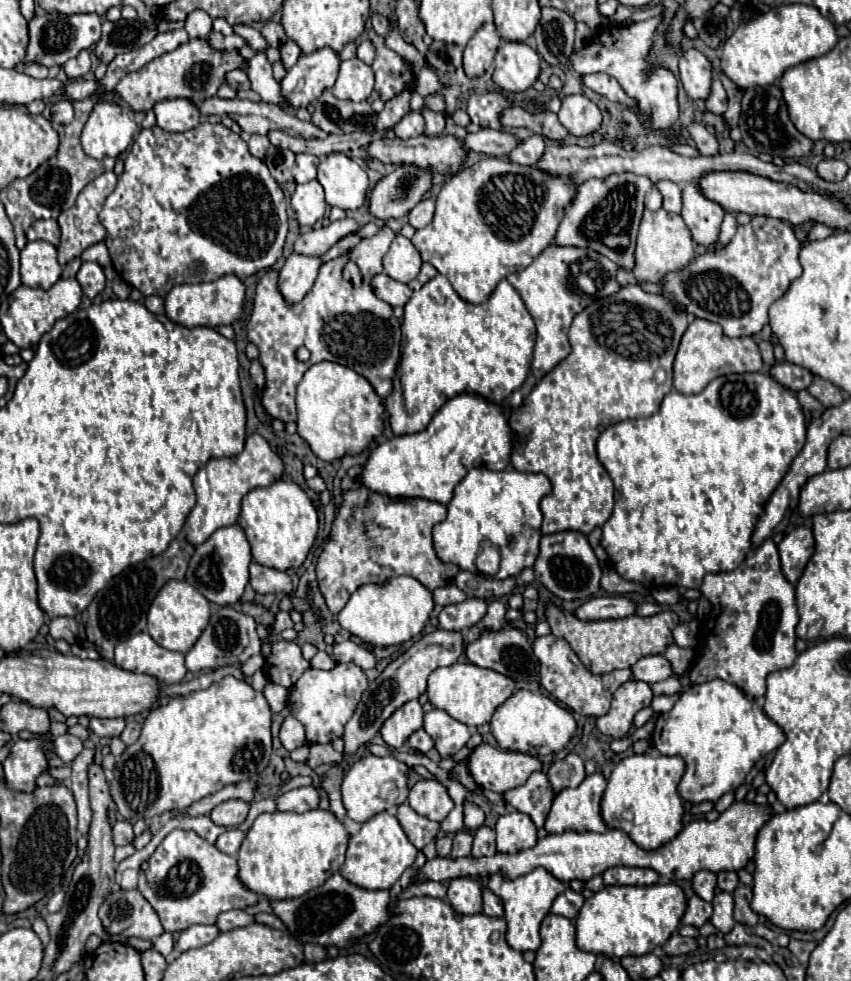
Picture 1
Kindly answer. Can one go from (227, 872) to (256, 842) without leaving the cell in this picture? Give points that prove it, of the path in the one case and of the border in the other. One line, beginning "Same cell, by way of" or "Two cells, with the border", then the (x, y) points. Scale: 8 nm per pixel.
Two cells, with the border (236, 856), (236, 860), (239, 866), (240, 882), (243, 882), (243, 885), (247, 887), (248, 890), (254, 891), (256, 894), (262, 896)

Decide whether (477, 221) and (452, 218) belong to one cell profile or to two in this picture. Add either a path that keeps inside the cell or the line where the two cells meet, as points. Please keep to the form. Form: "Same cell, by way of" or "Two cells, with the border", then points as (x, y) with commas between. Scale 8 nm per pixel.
Same cell, by way of (459, 224)

